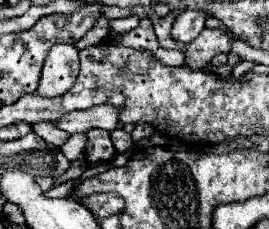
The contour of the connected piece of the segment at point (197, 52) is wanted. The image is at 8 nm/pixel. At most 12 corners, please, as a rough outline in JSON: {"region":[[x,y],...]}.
{"region":[[204,30],[188,44],[186,66],[204,68],[218,52],[228,54],[234,38]]}

